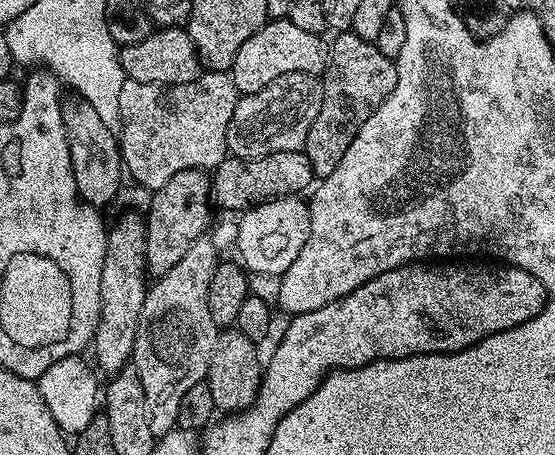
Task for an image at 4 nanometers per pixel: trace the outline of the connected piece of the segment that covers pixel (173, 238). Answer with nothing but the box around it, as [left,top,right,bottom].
[145,169,213,276]

